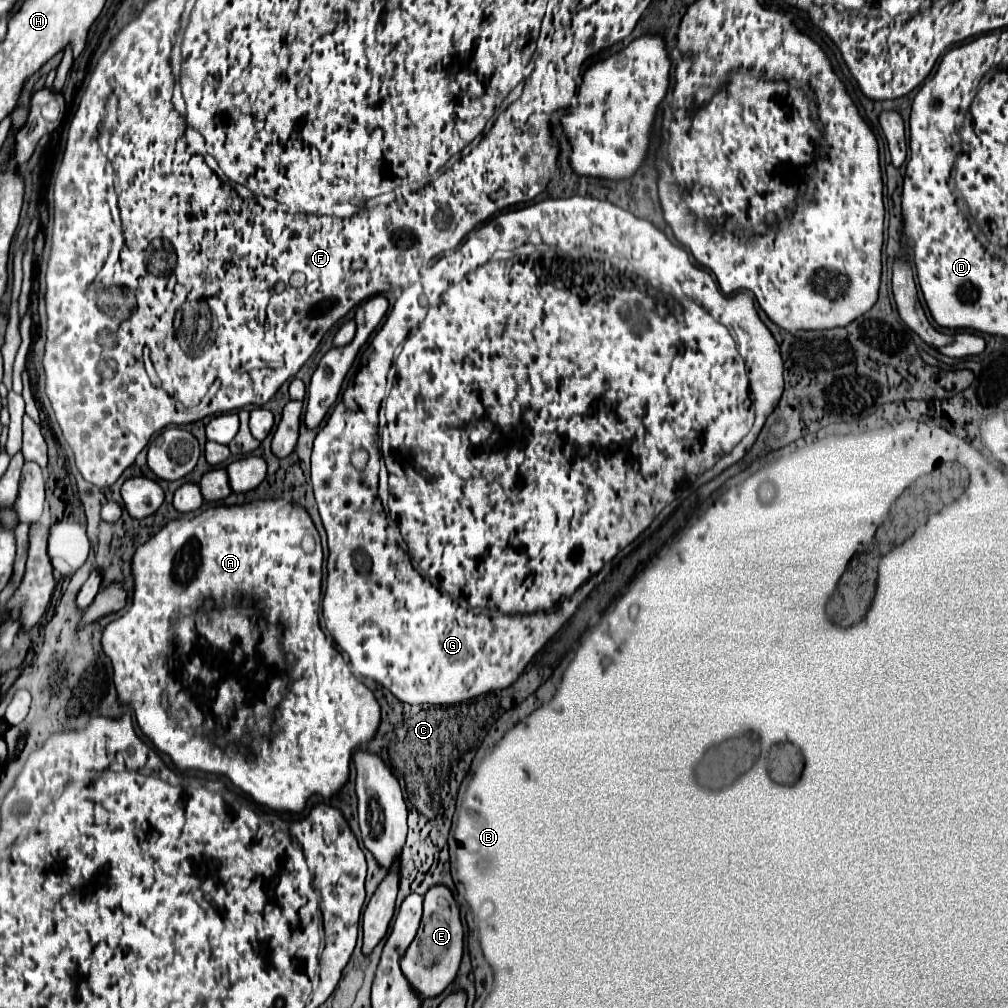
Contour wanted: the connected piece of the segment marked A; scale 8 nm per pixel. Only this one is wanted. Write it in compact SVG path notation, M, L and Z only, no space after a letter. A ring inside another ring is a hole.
M267 500L257 504L243 506L219 506L207 508L197 516L183 516L179 520L163 526L153 538L149 538L143 546L137 548L131 568L135 574L135 592L129 610L107 624L103 632L103 650L113 662L115 672L115 688L119 700L131 704L135 710L135 718L143 730L143 734L161 750L169 752L173 762L181 768L199 768L205 772L225 774L231 778L235 786L243 792L251 794L251 798L259 804L267 804L273 810L301 812L311 794L321 794L323 798L333 796L349 778L349 762L353 750L365 746L377 732L381 720L381 708L373 696L373 692L361 684L349 670L343 656L335 650L333 642L325 636L319 626L319 608L321 608L321 566L323 566L323 550L317 536L317 530L305 512L305 508L295 506L287 500ZM313 536L315 550L303 550L303 538ZM221 604L229 604L219 610ZM179 616L185 616L189 622L179 622ZM279 710L277 730L271 732L271 724L275 722L275 712Z

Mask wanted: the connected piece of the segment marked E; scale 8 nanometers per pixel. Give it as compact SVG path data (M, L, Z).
M443 884L433 886L423 896L423 920L421 930L401 960L401 970L421 998L441 994L455 978L463 956L463 924L459 916L459 904L451 890Z

